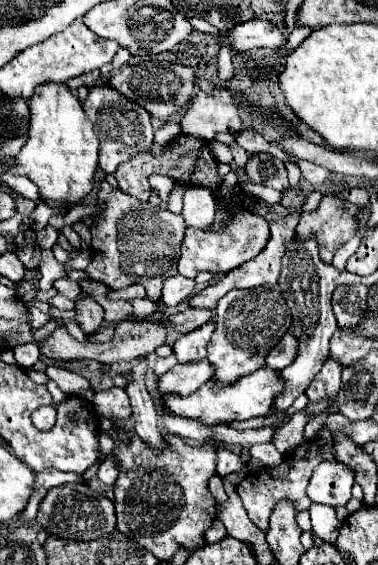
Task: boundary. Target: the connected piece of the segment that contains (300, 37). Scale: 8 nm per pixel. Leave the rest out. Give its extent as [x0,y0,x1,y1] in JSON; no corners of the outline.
[279,26,312,55]

